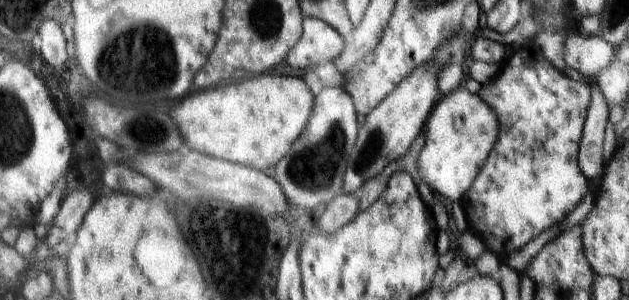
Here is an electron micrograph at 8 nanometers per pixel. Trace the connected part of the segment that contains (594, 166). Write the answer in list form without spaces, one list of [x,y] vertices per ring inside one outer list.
[[[591,82],[591,102],[587,107],[577,159],[582,173],[589,181],[598,177],[603,169],[602,149],[604,130],[609,122],[608,115],[609,109],[602,92],[595,82]]]

